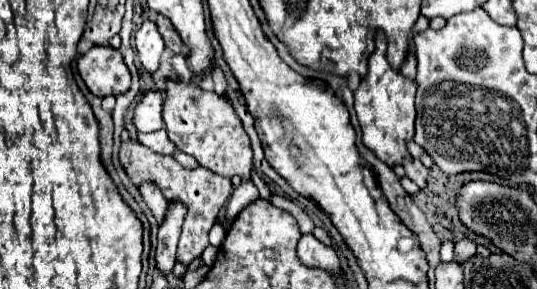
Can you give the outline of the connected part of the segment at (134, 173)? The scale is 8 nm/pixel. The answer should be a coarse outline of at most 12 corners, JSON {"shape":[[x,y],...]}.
{"shape":[[122,142],[130,180],[188,206],[176,260],[188,266],[230,198],[230,178]]}

